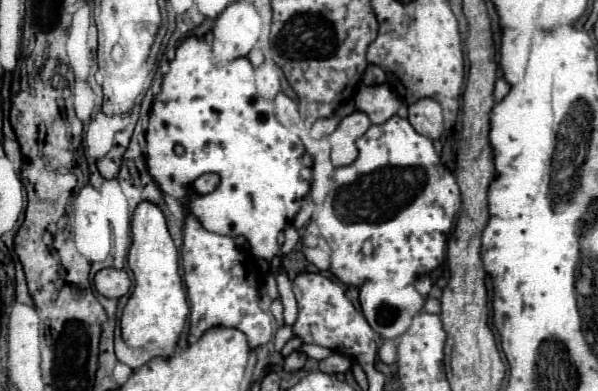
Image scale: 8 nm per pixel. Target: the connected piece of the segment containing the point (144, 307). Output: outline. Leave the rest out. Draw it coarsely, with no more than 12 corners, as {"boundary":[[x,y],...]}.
{"boundary":[[164,213],[132,217],[134,291],[120,319],[130,347],[164,355],[190,309]]}

